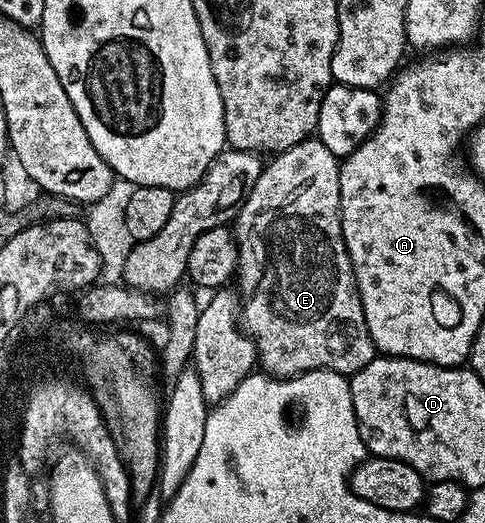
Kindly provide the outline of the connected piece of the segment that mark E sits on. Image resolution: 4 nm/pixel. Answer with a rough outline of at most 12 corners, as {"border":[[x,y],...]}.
{"border":[[314,136],[235,214],[239,321],[264,373],[379,351]]}

